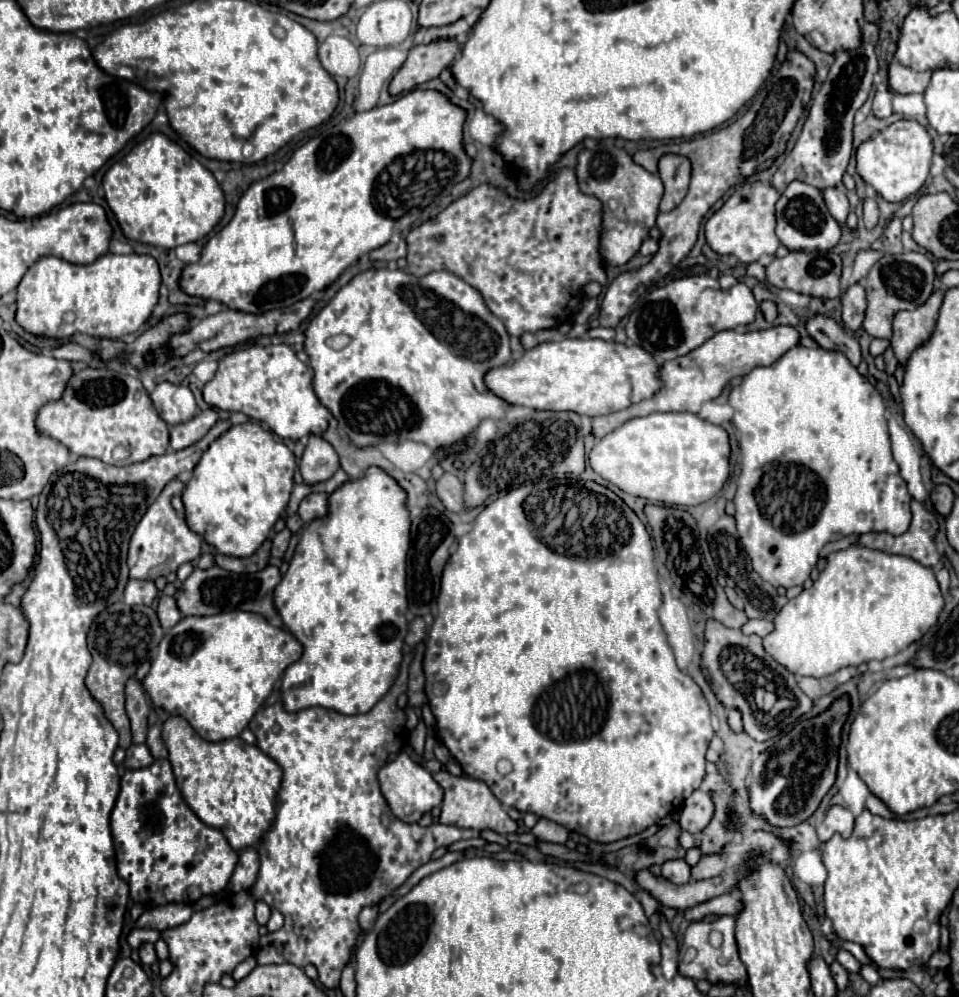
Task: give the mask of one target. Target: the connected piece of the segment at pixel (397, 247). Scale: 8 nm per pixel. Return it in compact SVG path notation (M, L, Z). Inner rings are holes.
M399 239L397 243L385 243L383 247L375 249L371 253L371 259L379 259L379 261L397 261L399 257L405 257L407 255L407 243L405 239Z

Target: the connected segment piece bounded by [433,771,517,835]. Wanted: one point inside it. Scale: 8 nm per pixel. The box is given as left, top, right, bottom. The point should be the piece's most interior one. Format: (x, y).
(469, 803)

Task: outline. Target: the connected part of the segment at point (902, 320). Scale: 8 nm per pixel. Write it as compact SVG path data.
M935 289L931 293L931 297L915 311L895 313L891 347L893 347L899 363L905 365L905 361L909 359L913 349L917 349L923 341L929 339L929 335L933 333L941 303L943 303L943 291Z

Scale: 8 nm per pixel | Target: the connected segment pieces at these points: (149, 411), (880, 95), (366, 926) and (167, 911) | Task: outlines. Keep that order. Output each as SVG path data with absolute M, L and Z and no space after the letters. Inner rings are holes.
M85 367L83 371L73 373L73 377L65 385L65 391L63 391L61 399L49 401L47 405L43 405L39 409L35 425L37 425L39 435L57 439L61 445L65 445L69 449L71 455L75 455L75 457L95 457L95 459L101 459L101 461L111 463L111 465L139 463L139 461L145 461L147 457L163 455L169 447L169 427L167 427L167 423L155 411L147 391L141 385L141 381L127 375L121 369L91 369L91 367ZM117 445L123 445L123 447L129 449L127 459L123 459L123 461L113 459L113 449Z
M877 91L873 99L873 115L883 119L891 115L891 93L889 91Z
M371 905L371 907L365 907L361 913L359 913L359 925L363 931L369 931L375 923L375 917L379 915L379 907L377 905Z
M187 903L157 905L157 907L147 909L147 911L137 919L137 927L147 927L147 929L165 931L165 929L183 925L185 921L189 921L191 915L193 915L193 909L191 909L191 905L187 905Z

